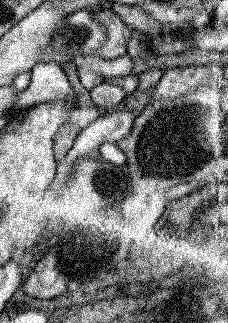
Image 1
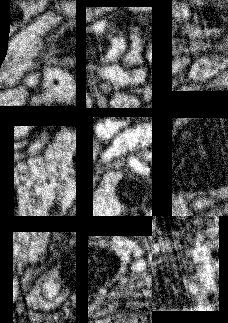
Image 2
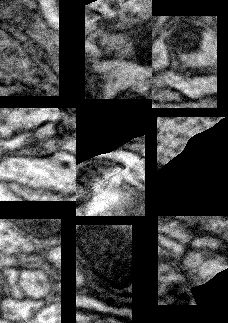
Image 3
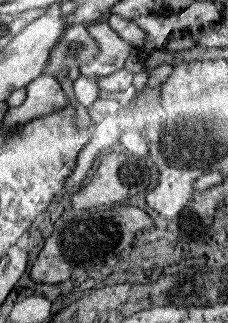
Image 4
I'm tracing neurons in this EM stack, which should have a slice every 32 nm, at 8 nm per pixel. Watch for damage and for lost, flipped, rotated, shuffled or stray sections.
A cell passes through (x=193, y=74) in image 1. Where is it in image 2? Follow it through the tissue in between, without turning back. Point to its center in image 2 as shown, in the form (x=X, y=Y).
(x=207, y=66)

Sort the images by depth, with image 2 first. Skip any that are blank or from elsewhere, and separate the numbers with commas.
2, 1, 4, 3

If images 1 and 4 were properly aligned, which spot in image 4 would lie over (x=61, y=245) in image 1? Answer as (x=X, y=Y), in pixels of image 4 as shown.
(x=64, y=232)

